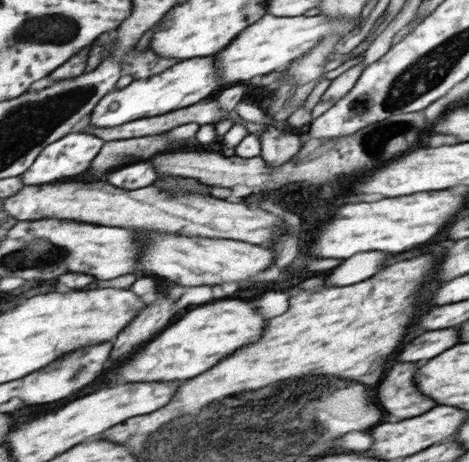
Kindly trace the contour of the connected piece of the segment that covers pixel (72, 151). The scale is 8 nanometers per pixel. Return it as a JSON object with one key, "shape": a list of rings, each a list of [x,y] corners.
{"shape":[[[71,133],[59,143],[52,143],[37,159],[35,167],[23,175],[25,185],[51,183],[57,179],[81,175],[91,169],[95,157],[103,151],[105,141],[97,135]]]}

